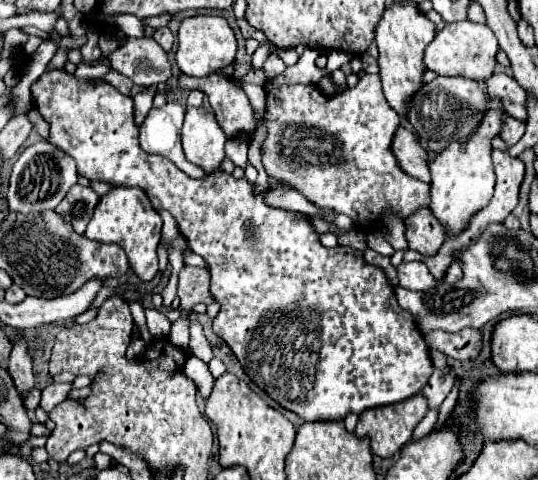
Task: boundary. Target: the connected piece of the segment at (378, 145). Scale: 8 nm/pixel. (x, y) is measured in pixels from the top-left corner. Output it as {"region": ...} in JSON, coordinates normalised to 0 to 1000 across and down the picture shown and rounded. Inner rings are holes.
{"region":[[[673,156],[662,181],[613,202],[602,198],[591,177],[509,177],[491,169],[487,185],[494,194],[487,344],[502,369],[561,402],[602,444],[621,440],[647,448],[662,473],[703,465],[717,444],[732,444],[755,460],[777,435],[799,427],[799,385],[751,360],[729,319],[729,285],[743,265],[743,244],[721,223],[703,156]]]}

